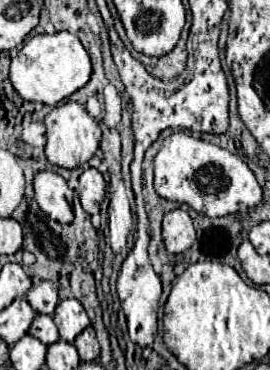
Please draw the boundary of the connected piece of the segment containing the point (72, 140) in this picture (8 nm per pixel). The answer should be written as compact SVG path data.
M63 103L57 105L47 117L45 117L45 127L47 127L47 145L45 145L45 155L47 159L57 165L57 167L65 167L65 169L75 169L85 165L95 151L99 149L101 143L101 127L99 123L85 111L83 105L79 103Z

